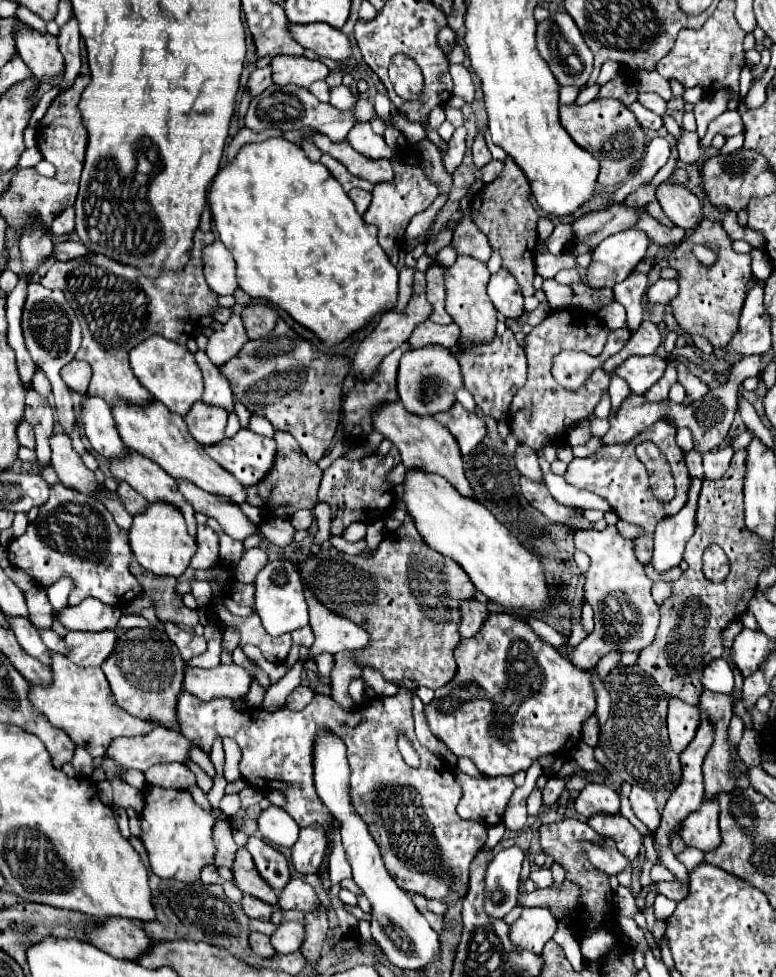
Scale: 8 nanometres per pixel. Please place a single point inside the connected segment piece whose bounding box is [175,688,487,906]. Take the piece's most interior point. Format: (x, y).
(427, 848)

